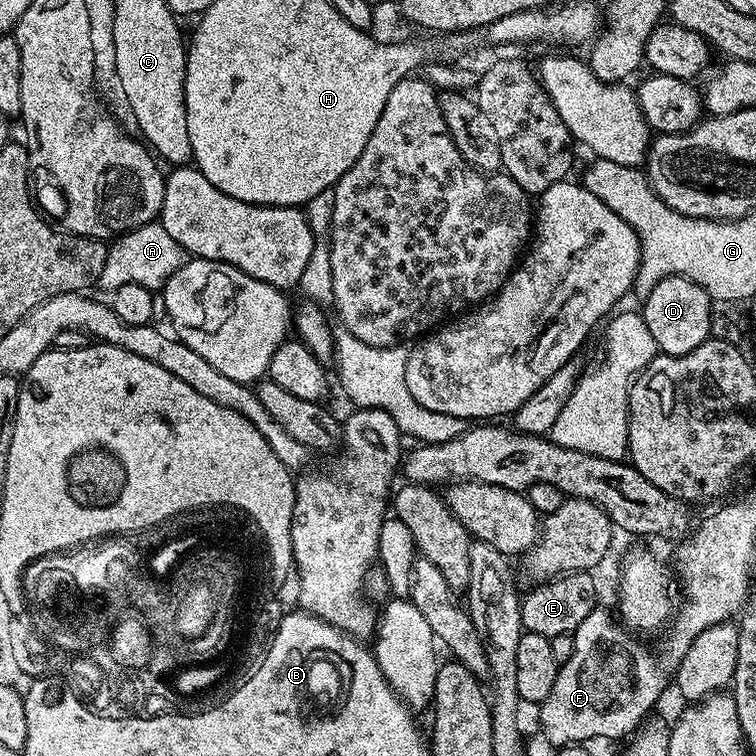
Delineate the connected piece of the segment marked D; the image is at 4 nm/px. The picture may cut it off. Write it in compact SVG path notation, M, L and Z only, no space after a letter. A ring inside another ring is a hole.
M664 276L649 290L644 308L642 307L642 315L651 337L663 355L690 354L690 350L702 346L702 342L711 337L711 326L714 323L712 304L713 297L708 295L707 290L687 276Z

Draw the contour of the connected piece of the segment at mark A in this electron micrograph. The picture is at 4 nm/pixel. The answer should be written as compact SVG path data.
M155 220L135 228L132 232L124 233L109 245L98 284L106 292L132 284L146 286L156 292L163 289L165 282L177 273L189 258L188 251L181 243L176 242L166 228Z

